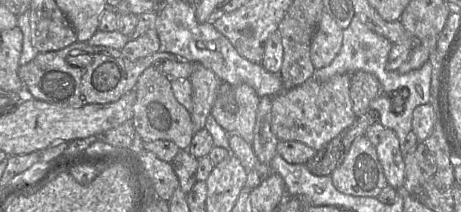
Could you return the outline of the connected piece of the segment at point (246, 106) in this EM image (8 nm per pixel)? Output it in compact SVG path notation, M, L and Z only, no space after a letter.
M243 83L232 87L235 93L237 111L224 110L219 104L219 97L216 97L211 115L228 134L237 134L252 145L260 97L248 84Z

